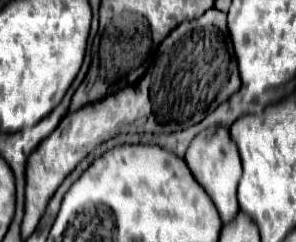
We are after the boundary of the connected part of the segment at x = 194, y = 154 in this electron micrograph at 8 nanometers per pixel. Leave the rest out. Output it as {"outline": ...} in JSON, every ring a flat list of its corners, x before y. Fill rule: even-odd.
{"outline":[[208,128,208,130,200,132,192,140,192,146,188,148,184,160,186,160,192,176,196,178,196,182,206,190,206,194,212,198,214,206,218,208,218,214,220,214,222,224,232,222,234,216,238,214,236,188,238,188,238,180,242,176,242,166,240,166,238,148,230,140,228,130,226,128],[210,132,214,132,214,134,210,134]]}

